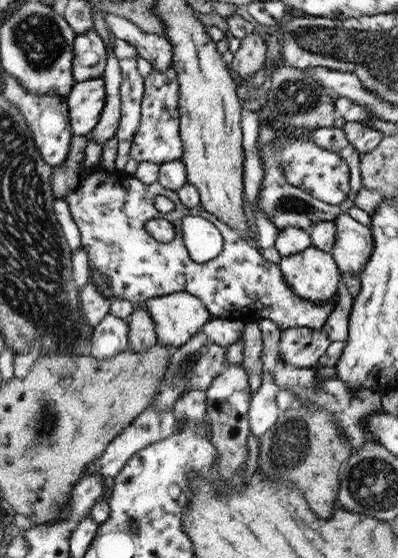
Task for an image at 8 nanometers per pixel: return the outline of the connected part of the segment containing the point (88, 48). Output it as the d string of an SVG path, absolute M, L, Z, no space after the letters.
M94 28L77 35L73 64L75 84L101 77L106 67L107 54L107 45Z

